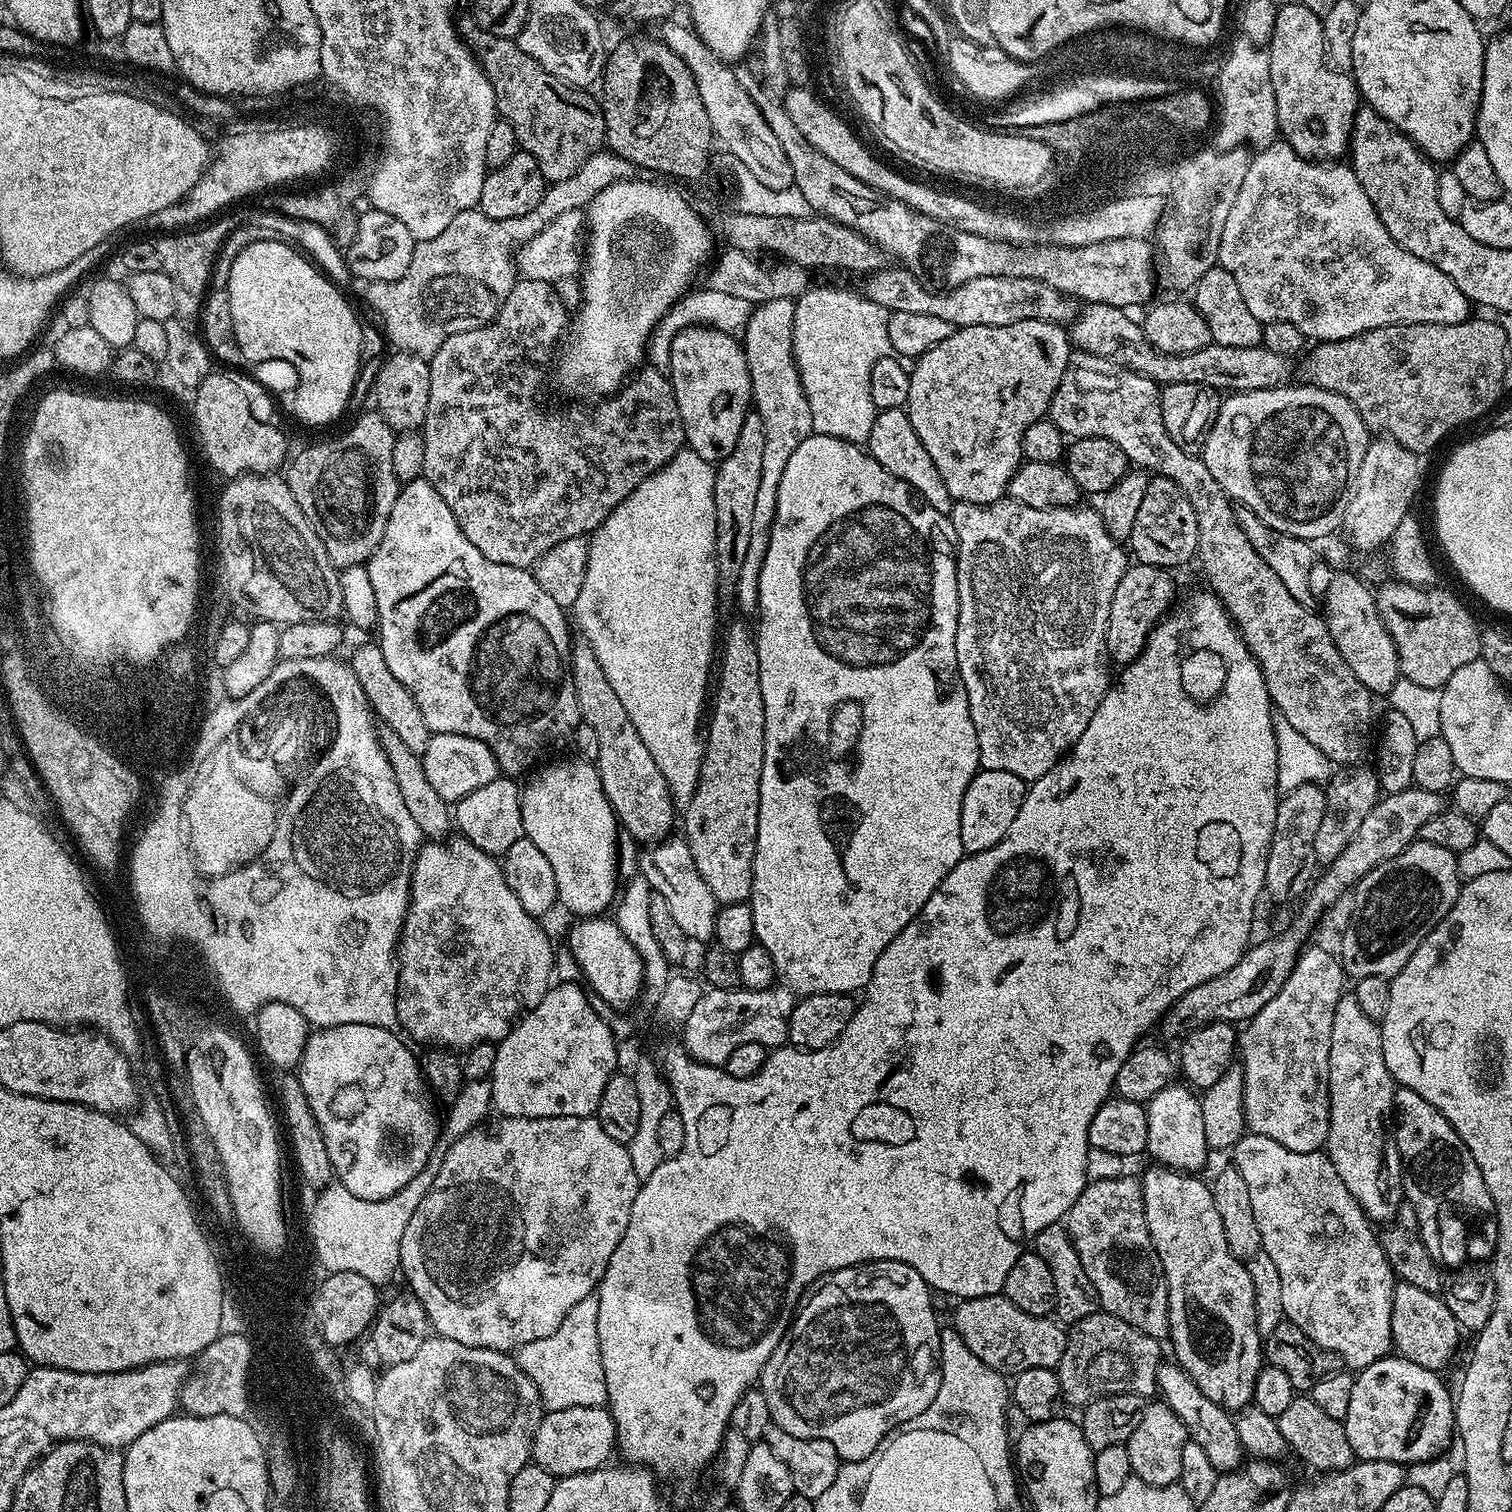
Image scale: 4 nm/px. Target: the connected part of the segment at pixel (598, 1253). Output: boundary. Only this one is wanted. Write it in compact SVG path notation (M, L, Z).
M506 1116L497 1119L493 1132L483 1132L477 1126L465 1131L448 1148L444 1161L435 1169L434 1186L420 1202L414 1214L410 1214L410 1222L406 1225L406 1234L402 1234L400 1243L400 1267L408 1279L407 1287L422 1302L428 1315L431 1331L438 1336L445 1336L454 1342L462 1342L462 1346L475 1348L492 1348L496 1352L515 1353L516 1349L526 1346L526 1342L538 1342L538 1338L546 1338L546 1334L554 1334L558 1326L562 1326L562 1318L582 1298L593 1295L597 1291L601 1278L606 1274L610 1258L614 1250L618 1250L618 1242L622 1242L622 1234L626 1234L626 1226L630 1222L630 1210L636 1201L642 1178L634 1174L634 1162L630 1162L630 1154L626 1144L614 1142L606 1130L602 1130L600 1121L595 1116L582 1118L514 1118Z

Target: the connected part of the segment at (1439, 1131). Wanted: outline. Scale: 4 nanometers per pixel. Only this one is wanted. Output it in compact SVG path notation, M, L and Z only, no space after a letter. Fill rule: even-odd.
M1397 1087L1395 1107L1400 1112L1400 1125L1395 1125L1394 1139L1400 1155L1400 1166L1404 1173L1404 1198L1414 1206L1417 1215L1418 1239L1425 1244L1429 1254L1445 1269L1463 1269L1469 1262L1487 1261L1496 1250L1496 1211L1494 1198L1490 1198L1490 1190L1486 1190L1486 1182L1482 1178L1482 1170L1478 1170L1478 1162L1466 1150L1466 1142L1458 1138L1454 1126L1422 1094L1414 1094L1414 1090Z

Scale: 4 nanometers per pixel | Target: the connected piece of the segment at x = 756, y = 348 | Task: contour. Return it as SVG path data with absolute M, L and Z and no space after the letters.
M774 299L768 303L757 305L742 331L742 347L747 358L747 370L752 382L752 404L754 411L762 418L762 426L766 430L766 446L762 457L762 483L758 486L758 499L754 505L754 519L750 546L746 549L746 562L742 562L742 574L738 574L735 603L740 604L744 612L755 613L760 602L760 575L762 562L766 558L766 550L770 542L768 531L774 522L774 510L778 510L778 482L782 482L782 470L786 470L786 462L802 446L805 438L813 435L810 418L810 402L806 402L806 390L797 372L796 360L793 358L793 310L795 303L790 299Z

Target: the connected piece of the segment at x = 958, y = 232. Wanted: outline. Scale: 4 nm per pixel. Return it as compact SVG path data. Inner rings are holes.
M737 67L735 74L742 90L754 98L754 106L762 110L762 118L766 118L766 126L774 130L782 150L786 150L786 158L790 158L790 167L794 169L794 187L810 202L813 213L837 220L842 226L850 226L850 230L861 232L891 259L893 256L896 259L893 261L899 262L911 275L931 287L943 290L962 286L962 282L970 282L970 278L1013 276L1041 280L1059 292L1088 304L1109 304L1115 308L1132 310L1135 304L1147 305L1153 299L1152 279L1158 276L1158 272L1152 269L1154 248L1147 239L1118 238L1077 248L1054 244L1037 247L992 241L978 234L967 233L966 230L952 228L911 209L901 201L876 192L842 170L837 163L830 162L825 154L806 142L783 103L776 99L775 91L767 92L760 85L759 78L748 68Z

